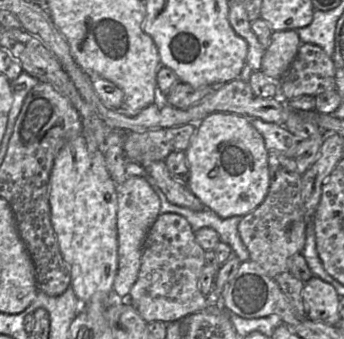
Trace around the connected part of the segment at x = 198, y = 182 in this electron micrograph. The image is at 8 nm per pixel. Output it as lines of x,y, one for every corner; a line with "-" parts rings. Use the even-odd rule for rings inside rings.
215,112
194,125
195,134
185,151
190,171
188,188
205,208
214,211
221,218
243,217
255,210
269,190
269,151
265,147
263,136
248,118
233,113

